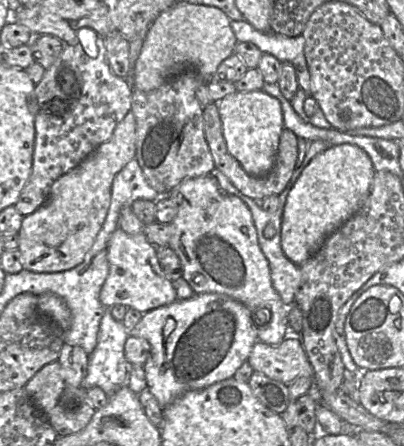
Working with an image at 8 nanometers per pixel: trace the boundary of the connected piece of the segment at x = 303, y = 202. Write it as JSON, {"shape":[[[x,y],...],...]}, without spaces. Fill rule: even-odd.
{"shape":[[[353,144],[331,146],[315,156],[286,198],[281,223],[281,248],[285,256],[297,266],[307,261],[329,235],[365,205],[375,171],[368,154]]]}

